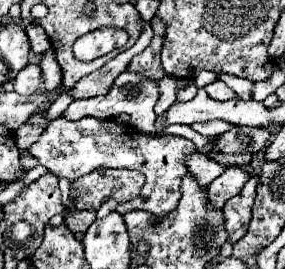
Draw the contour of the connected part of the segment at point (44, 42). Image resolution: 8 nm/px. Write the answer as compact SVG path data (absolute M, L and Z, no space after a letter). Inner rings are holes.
M28 25L26 27L26 33L28 33L28 39L30 39L30 47L34 53L42 55L50 49L50 43L48 43L48 35L44 29L40 29L40 25Z

